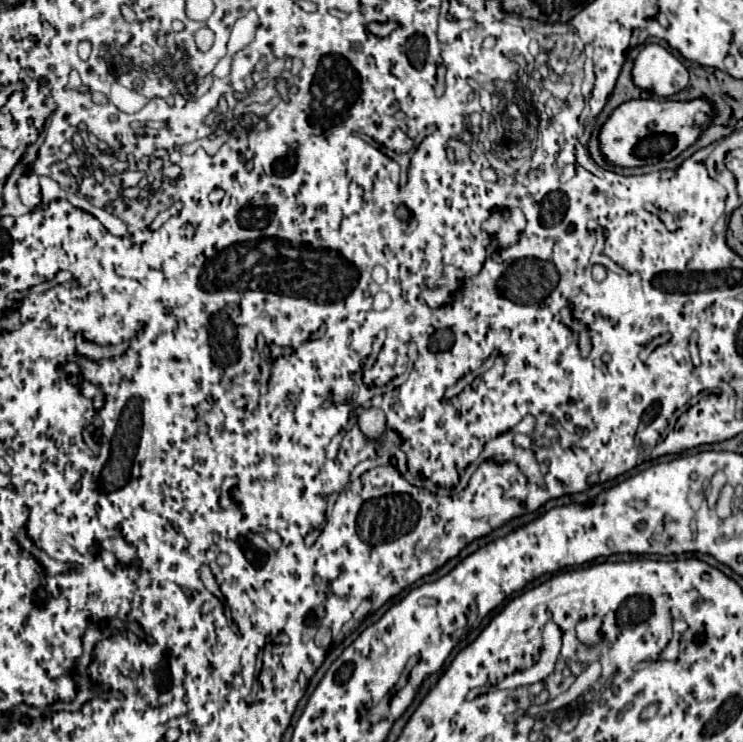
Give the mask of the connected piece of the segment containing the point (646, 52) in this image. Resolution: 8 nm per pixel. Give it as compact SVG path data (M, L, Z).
M647 44L633 60L631 80L641 90L649 90L657 96L673 96L687 86L689 74L663 46Z

